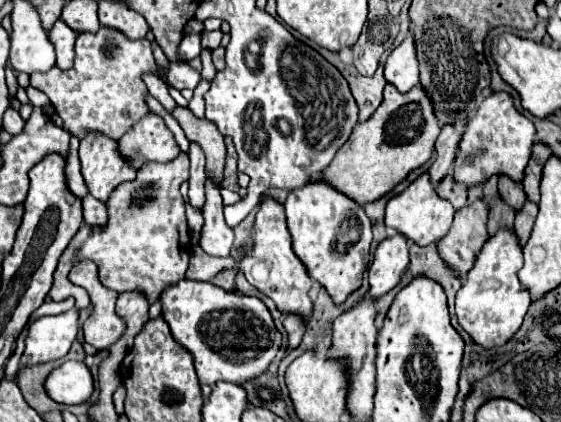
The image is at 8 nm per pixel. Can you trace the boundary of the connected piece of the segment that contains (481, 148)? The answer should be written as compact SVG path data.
M506 91L492 93L482 101L474 117L468 121L450 173L456 177L456 181L462 181L466 187L484 183L490 175L500 173L506 173L508 177L520 181L532 153L532 143L536 141L534 133L536 133L534 123L526 119L520 111L516 111L510 93Z

